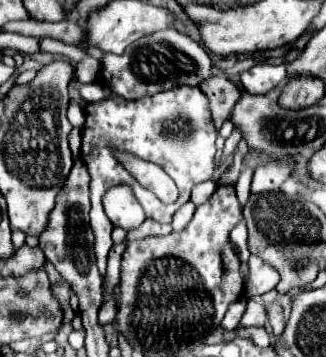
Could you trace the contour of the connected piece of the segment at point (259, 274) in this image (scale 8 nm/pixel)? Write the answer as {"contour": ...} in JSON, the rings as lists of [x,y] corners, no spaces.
{"contour":[[[254,254],[250,256],[248,266],[250,266],[250,276],[244,282],[244,294],[248,298],[262,296],[262,294],[270,292],[278,284],[278,278],[280,278],[278,272],[272,266],[268,266],[264,260],[256,258]]]}

